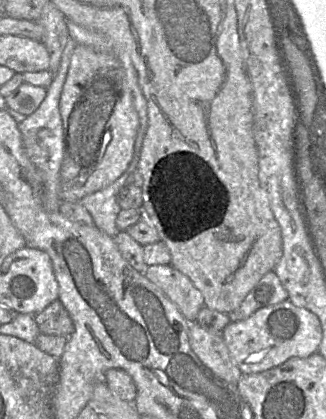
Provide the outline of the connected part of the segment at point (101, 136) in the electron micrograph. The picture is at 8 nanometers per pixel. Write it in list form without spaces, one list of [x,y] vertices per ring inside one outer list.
[[[77,44],[71,56],[59,110],[64,139],[64,156],[60,169],[60,199],[61,202],[79,202],[86,195],[97,192],[118,179],[126,171],[133,157],[139,116],[125,69],[119,58],[114,53]]]

